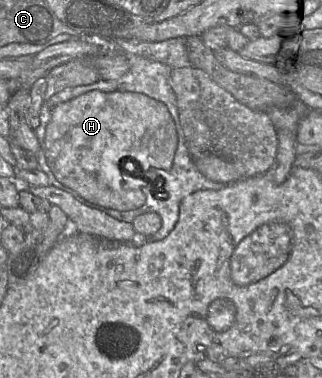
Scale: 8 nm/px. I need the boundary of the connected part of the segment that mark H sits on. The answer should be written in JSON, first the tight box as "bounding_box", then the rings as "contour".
{"bounding_box":[37,90,229,246],"contour":[[[95,90],[57,105],[46,127],[37,159],[39,169],[48,176],[51,185],[120,221],[132,223],[142,213],[158,213],[162,220],[160,229],[152,236],[136,232],[132,240],[126,242],[135,246],[165,238],[176,225],[180,203],[186,196],[198,190],[219,190],[229,185],[202,175],[189,154],[182,127],[178,130],[176,120],[172,120],[165,105],[160,101],[154,103],[147,95],[136,92]]]}

